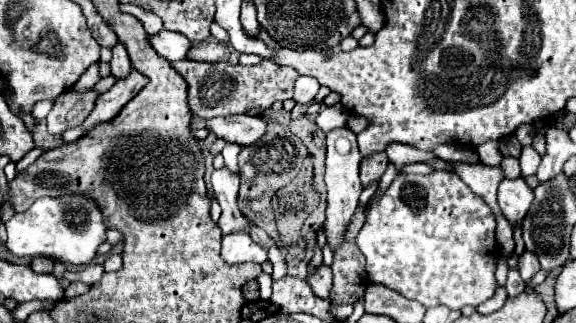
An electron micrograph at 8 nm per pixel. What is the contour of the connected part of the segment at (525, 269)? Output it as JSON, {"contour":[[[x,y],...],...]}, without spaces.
{"contour":[[[525,252],[523,256],[519,256],[519,272],[525,284],[531,282],[531,278],[541,270],[541,266],[537,264],[537,256],[533,256],[533,252]]]}

